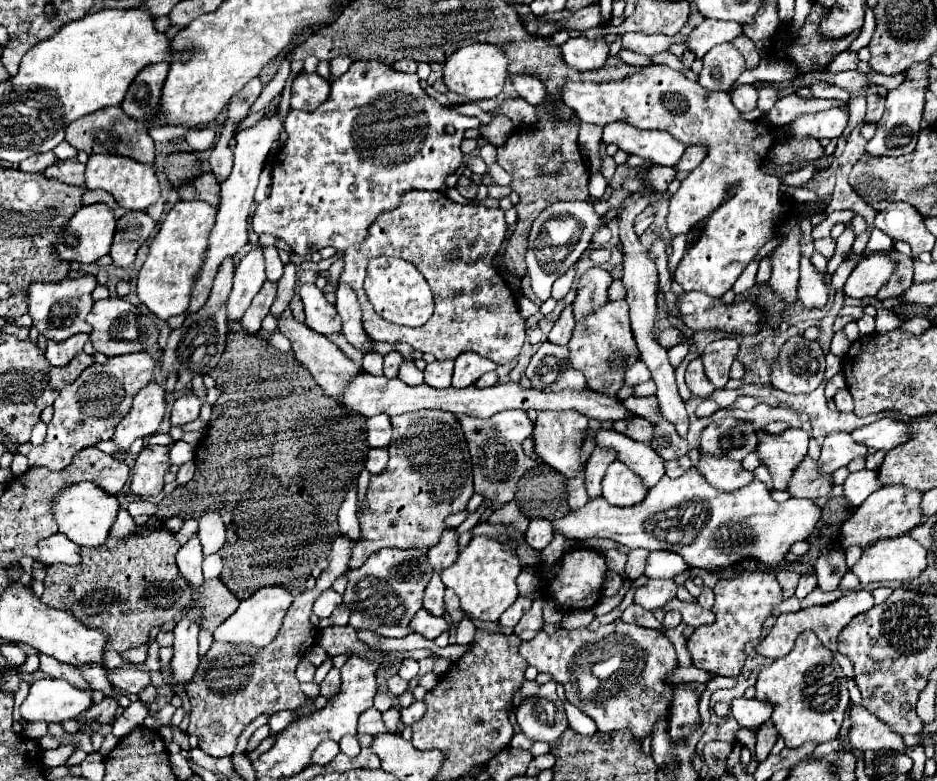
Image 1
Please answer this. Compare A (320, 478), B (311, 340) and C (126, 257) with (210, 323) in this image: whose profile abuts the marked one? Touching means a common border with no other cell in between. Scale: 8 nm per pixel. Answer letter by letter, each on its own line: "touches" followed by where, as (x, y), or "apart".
A: touches (224, 349)
B: apart
C: apart

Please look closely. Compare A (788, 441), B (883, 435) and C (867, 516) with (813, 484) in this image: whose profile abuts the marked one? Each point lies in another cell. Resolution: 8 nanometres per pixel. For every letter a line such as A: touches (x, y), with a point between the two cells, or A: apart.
A: touches (792, 472)
B: apart
C: apart

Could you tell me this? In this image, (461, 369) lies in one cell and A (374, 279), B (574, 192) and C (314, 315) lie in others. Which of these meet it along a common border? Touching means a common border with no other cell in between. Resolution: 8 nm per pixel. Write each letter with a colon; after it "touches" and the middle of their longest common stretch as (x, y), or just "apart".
A: apart
B: apart
C: apart

